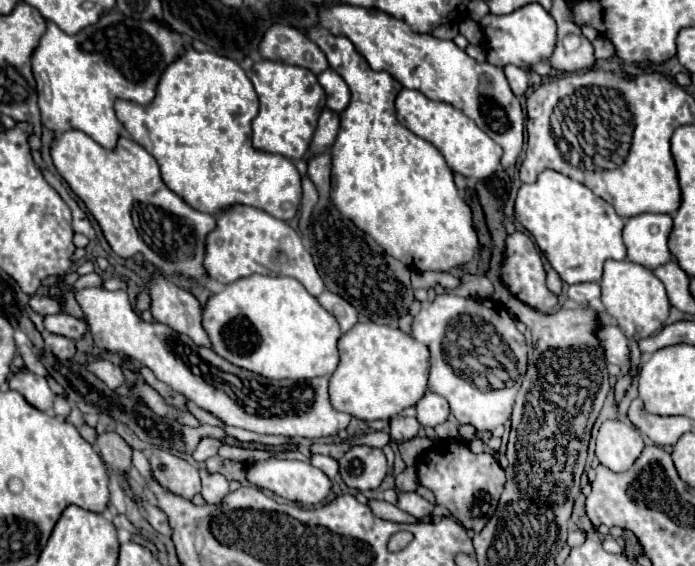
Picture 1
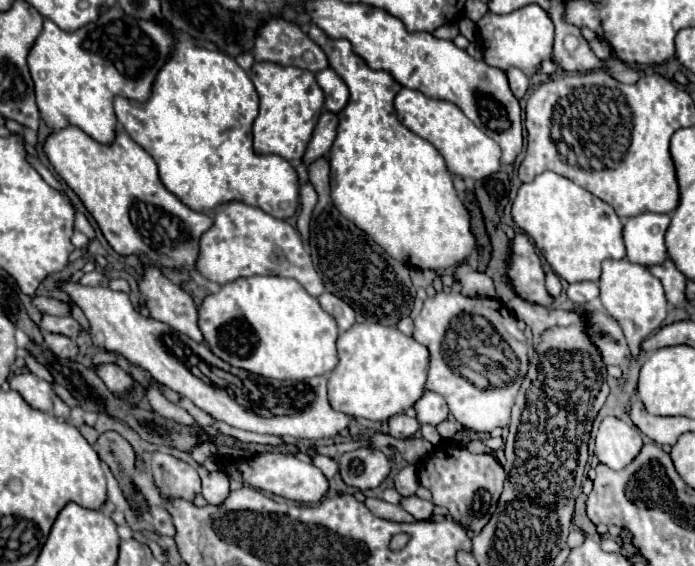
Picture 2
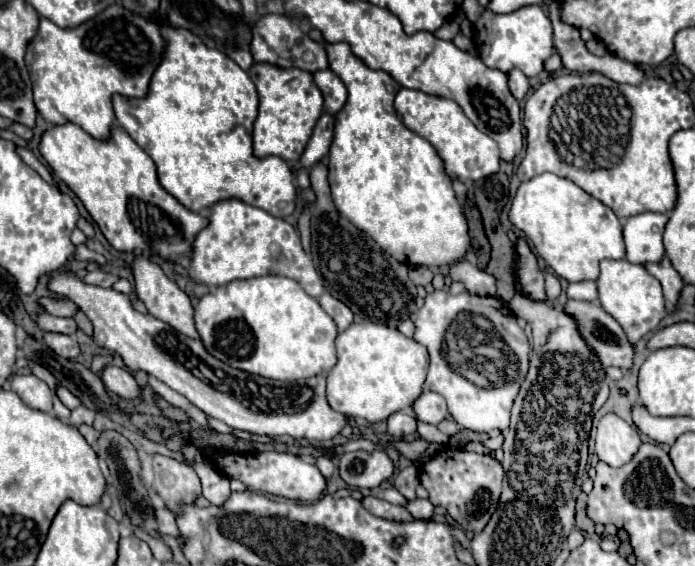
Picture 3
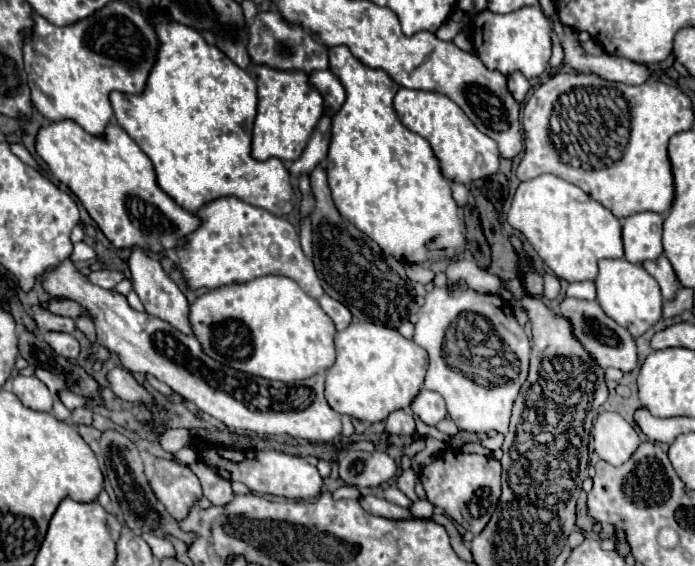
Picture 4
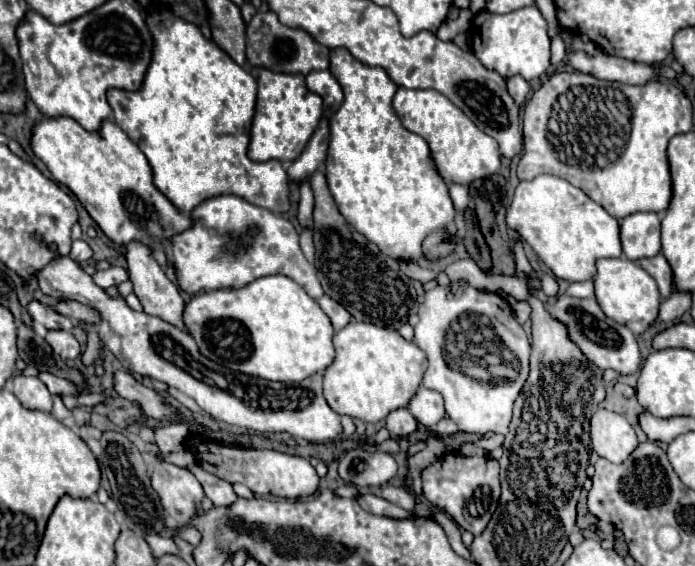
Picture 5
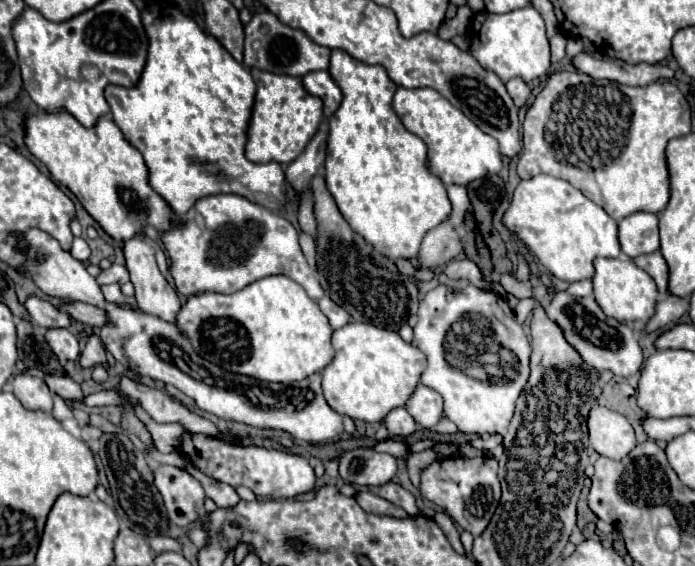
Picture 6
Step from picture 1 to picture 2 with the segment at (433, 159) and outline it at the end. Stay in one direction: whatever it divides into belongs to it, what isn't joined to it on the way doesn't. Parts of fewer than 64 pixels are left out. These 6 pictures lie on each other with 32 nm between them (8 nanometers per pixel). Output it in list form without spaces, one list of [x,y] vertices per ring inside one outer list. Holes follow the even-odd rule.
[[[310,26],[310,40],[314,40],[328,56],[330,68],[346,82],[350,88],[350,100],[346,108],[338,114],[338,134],[330,148],[330,184],[332,202],[340,214],[352,220],[360,230],[368,232],[392,258],[404,262],[410,268],[420,270],[446,270],[456,268],[468,260],[472,250],[476,250],[476,236],[470,228],[470,214],[456,194],[452,184],[452,174],[446,168],[440,152],[424,138],[410,132],[396,118],[394,98],[400,92],[400,84],[388,72],[372,70],[344,38],[334,40],[322,28]]]

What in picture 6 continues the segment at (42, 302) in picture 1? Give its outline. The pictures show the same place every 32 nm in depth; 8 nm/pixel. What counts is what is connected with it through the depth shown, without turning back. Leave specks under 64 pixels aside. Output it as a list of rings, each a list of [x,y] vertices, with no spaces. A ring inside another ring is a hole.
[[[68,302],[68,304],[60,304],[58,306],[62,312],[66,312],[70,318],[86,324],[86,326],[102,326],[106,322],[106,316],[100,308],[94,308],[90,304],[82,304],[82,302]]]

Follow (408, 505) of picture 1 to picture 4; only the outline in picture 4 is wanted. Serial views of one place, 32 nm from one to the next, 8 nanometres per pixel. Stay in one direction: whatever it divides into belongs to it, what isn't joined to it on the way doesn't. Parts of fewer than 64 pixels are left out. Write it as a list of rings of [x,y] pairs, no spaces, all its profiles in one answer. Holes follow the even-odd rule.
[[[416,500],[410,506],[410,512],[414,518],[432,518],[432,504],[428,500]]]

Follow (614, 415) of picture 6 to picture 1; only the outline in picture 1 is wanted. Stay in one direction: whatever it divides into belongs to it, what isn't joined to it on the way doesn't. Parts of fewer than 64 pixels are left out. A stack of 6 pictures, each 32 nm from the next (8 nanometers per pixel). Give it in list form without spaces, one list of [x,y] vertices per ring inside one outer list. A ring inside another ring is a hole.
[[[620,420],[602,424],[596,438],[596,458],[612,472],[628,472],[642,450],[644,440],[634,426]]]

